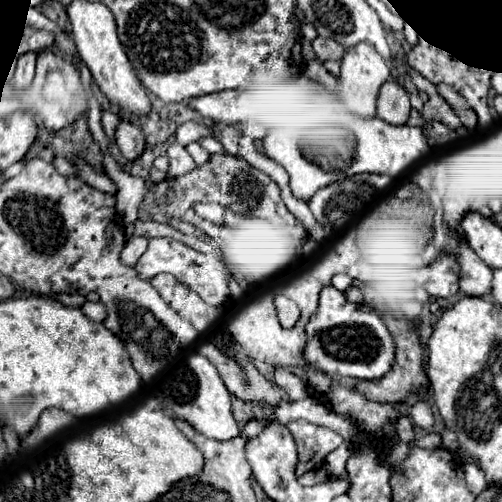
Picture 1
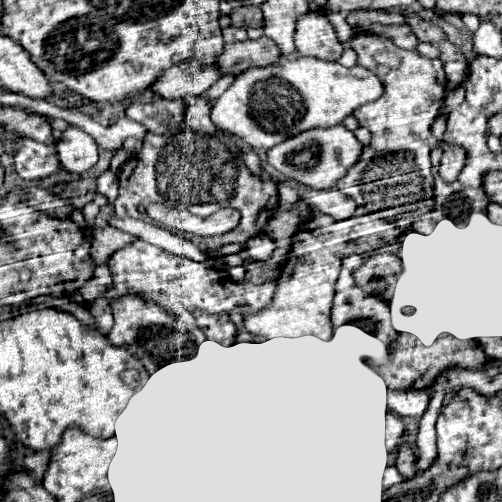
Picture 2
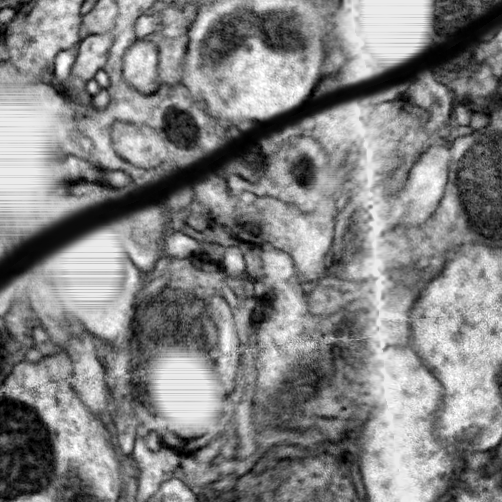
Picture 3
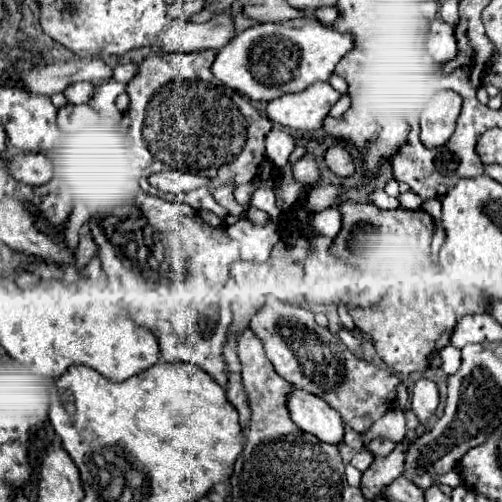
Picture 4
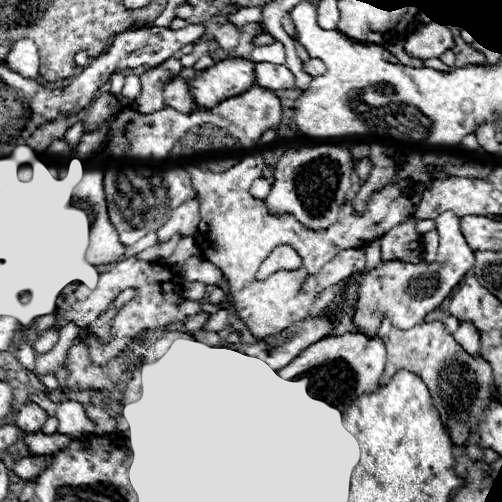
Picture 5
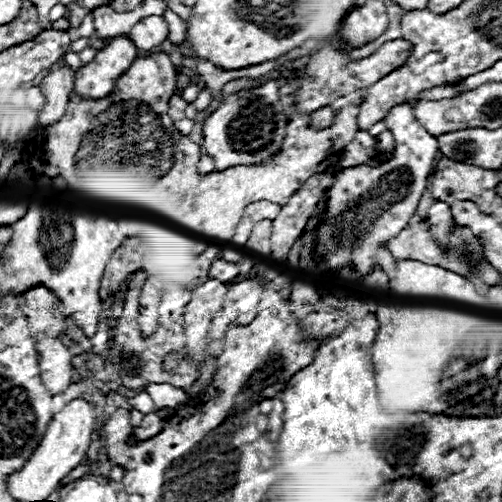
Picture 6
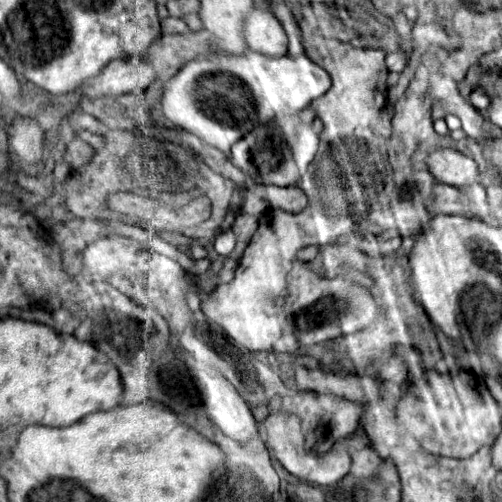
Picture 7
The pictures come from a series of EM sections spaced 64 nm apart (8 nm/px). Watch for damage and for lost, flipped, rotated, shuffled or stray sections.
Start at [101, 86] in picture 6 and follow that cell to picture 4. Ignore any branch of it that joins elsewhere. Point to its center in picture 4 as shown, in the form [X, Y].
[495, 146]

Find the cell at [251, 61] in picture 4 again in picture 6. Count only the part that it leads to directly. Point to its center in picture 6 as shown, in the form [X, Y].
[61, 239]

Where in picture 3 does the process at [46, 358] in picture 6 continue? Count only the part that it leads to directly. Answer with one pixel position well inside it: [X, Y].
[90, 383]

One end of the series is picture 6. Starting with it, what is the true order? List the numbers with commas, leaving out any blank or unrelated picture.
6, 5, 1, 7, 2, 3, 4

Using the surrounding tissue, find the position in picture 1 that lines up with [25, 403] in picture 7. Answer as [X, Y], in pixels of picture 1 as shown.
[50, 382]

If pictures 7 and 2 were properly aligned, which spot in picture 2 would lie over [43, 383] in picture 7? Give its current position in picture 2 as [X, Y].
[81, 387]

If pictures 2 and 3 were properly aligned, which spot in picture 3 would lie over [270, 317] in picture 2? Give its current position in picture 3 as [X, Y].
[298, 255]

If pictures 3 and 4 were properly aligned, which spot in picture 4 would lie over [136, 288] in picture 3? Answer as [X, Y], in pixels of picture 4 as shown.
[247, 97]

